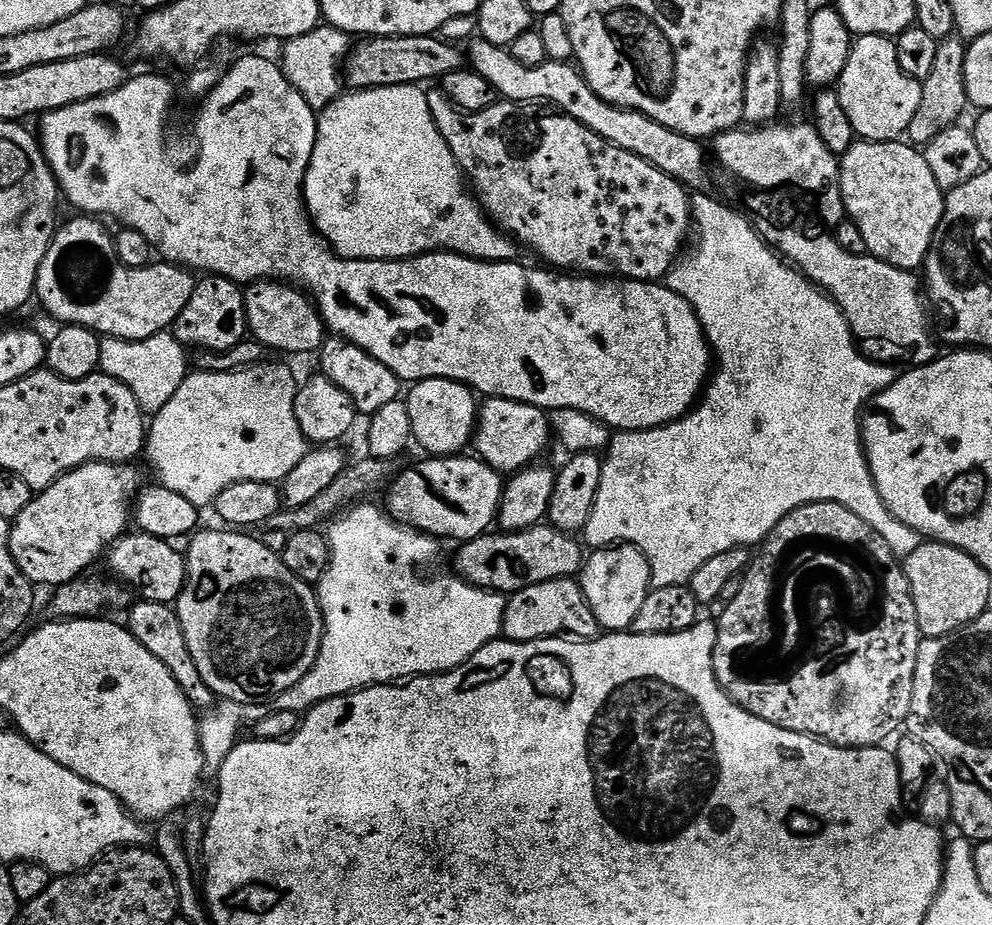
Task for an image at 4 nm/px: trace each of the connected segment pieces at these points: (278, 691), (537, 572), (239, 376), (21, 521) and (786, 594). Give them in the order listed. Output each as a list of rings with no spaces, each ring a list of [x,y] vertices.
[[[224,530],[228,532],[203,532],[197,531],[191,537],[192,545],[186,548],[186,563],[188,566],[188,577],[184,583],[184,589],[175,602],[176,613],[182,622],[182,634],[186,634],[186,646],[190,646],[190,655],[194,657],[195,664],[198,665],[198,674],[210,686],[210,690],[215,692],[217,697],[228,702],[247,705],[248,700],[260,700],[281,696],[283,692],[289,692],[294,685],[302,682],[306,674],[314,666],[314,662],[320,653],[320,643],[324,637],[324,616],[320,613],[320,601],[313,585],[302,582],[287,566],[284,565],[284,557],[279,551],[267,548],[260,540],[255,540],[252,534],[245,534],[240,530]]]
[[[551,526],[527,528],[521,532],[500,530],[497,533],[497,536],[485,534],[463,541],[457,547],[460,549],[456,552],[455,571],[459,579],[468,581],[476,588],[511,594],[526,590],[526,586],[538,586],[538,582],[575,577],[586,559],[585,549],[580,549],[581,541],[575,535],[560,532]]]
[[[276,364],[241,368],[238,372],[193,371],[178,386],[178,394],[151,417],[146,432],[146,457],[157,468],[156,476],[163,487],[182,494],[186,502],[198,509],[215,505],[216,496],[228,484],[238,482],[283,482],[302,462],[310,450],[296,417],[298,380]]]
[[[89,462],[83,464],[81,468],[75,468],[72,472],[68,472],[65,476],[60,476],[45,492],[33,495],[30,506],[26,506],[26,510],[22,510],[22,514],[18,514],[14,523],[11,525],[8,533],[8,549],[12,551],[12,561],[20,567],[20,573],[26,577],[33,585],[52,584],[51,586],[59,586],[75,580],[77,577],[83,577],[88,567],[95,562],[96,559],[105,555],[106,549],[115,544],[121,536],[125,535],[127,524],[130,524],[130,513],[134,508],[134,501],[138,496],[138,487],[136,488],[136,472],[127,463],[114,464],[111,462]]]
[[[818,502],[817,504],[807,504],[801,508],[795,508],[786,518],[782,518],[782,522],[778,522],[778,526],[761,541],[759,546],[755,549],[751,560],[748,563],[748,567],[744,570],[741,575],[741,582],[738,590],[738,594],[723,607],[724,611],[720,620],[717,619],[717,639],[721,641],[719,643],[719,651],[732,652],[734,651],[738,644],[734,640],[726,640],[729,636],[747,636],[748,644],[752,648],[756,648],[759,645],[764,647],[764,651],[760,654],[760,666],[761,674],[767,676],[764,680],[748,680],[746,678],[740,678],[738,676],[725,681],[725,691],[731,697],[733,701],[740,707],[744,708],[748,713],[754,714],[758,718],[762,718],[766,722],[770,722],[774,726],[779,728],[785,728],[791,732],[801,732],[803,736],[815,736],[817,740],[823,740],[826,744],[833,744],[839,748],[875,748],[877,746],[883,745],[884,740],[888,740],[892,736],[892,732],[901,731],[902,725],[907,721],[908,715],[910,714],[910,702],[912,701],[912,691],[914,690],[914,670],[916,669],[916,663],[918,662],[918,650],[920,649],[921,635],[920,627],[918,626],[918,610],[914,610],[914,598],[912,597],[912,591],[910,590],[910,582],[906,578],[904,569],[902,567],[901,561],[896,560],[897,553],[893,551],[891,547],[882,539],[881,533],[877,531],[875,527],[869,521],[863,520],[858,514],[854,514],[854,510],[850,510],[846,506],[841,504],[835,504],[834,502]]]

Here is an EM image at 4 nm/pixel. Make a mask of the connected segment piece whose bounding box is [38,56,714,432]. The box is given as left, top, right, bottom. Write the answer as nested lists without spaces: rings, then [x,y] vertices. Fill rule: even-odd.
[[[244,56],[228,73],[221,75],[213,86],[211,92],[203,97],[202,103],[204,105],[200,108],[200,113],[196,116],[196,136],[200,139],[200,149],[192,148],[188,152],[188,148],[184,144],[180,144],[177,148],[168,148],[168,140],[164,137],[164,127],[168,124],[168,111],[172,108],[172,84],[164,76],[136,76],[129,78],[122,87],[114,90],[105,96],[99,96],[93,100],[86,102],[78,102],[74,106],[66,106],[59,108],[53,112],[47,113],[39,121],[40,132],[38,131],[38,139],[40,147],[44,150],[44,157],[48,159],[48,165],[52,167],[52,173],[56,176],[56,183],[59,191],[73,204],[76,208],[81,208],[81,213],[84,214],[100,214],[96,212],[105,212],[108,216],[113,216],[116,220],[121,220],[119,223],[125,228],[133,228],[138,230],[138,234],[142,234],[147,240],[152,243],[153,249],[157,253],[160,252],[165,261],[171,262],[177,266],[183,266],[189,270],[197,270],[201,268],[201,273],[211,274],[214,276],[225,276],[228,280],[235,280],[241,286],[247,286],[258,280],[274,279],[291,282],[299,286],[303,291],[307,292],[309,297],[314,301],[320,317],[324,320],[327,331],[335,334],[337,337],[349,340],[352,344],[357,344],[363,352],[375,358],[378,362],[382,362],[382,366],[386,366],[394,375],[402,382],[419,382],[422,380],[457,380],[460,384],[466,384],[469,388],[475,390],[481,397],[491,398],[494,396],[501,396],[507,400],[517,400],[523,404],[533,404],[545,410],[555,408],[569,408],[570,410],[578,410],[584,412],[586,415],[592,416],[596,420],[608,425],[612,430],[619,430],[621,432],[645,432],[648,428],[663,428],[666,424],[672,424],[676,420],[682,419],[688,415],[693,408],[696,407],[709,379],[710,369],[714,364],[714,356],[710,351],[710,345],[707,336],[704,335],[704,327],[700,325],[700,319],[696,316],[696,312],[692,309],[692,305],[688,304],[678,295],[677,292],[672,292],[667,286],[660,282],[645,282],[643,280],[625,280],[623,278],[577,278],[572,274],[557,274],[552,270],[544,270],[548,272],[539,272],[536,268],[523,268],[520,264],[504,264],[505,262],[493,262],[491,260],[482,260],[470,256],[460,256],[456,252],[428,252],[425,256],[412,256],[408,260],[344,260],[337,256],[332,251],[332,245],[324,239],[316,230],[316,225],[312,223],[307,207],[304,203],[304,175],[308,172],[308,163],[314,152],[314,142],[316,141],[316,122],[318,119],[317,113],[313,108],[307,104],[306,98],[303,94],[295,88],[294,85],[287,80],[285,72],[279,63],[271,64],[264,56]]]

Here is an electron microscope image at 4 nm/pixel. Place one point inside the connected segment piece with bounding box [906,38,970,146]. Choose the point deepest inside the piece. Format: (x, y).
(944, 99)

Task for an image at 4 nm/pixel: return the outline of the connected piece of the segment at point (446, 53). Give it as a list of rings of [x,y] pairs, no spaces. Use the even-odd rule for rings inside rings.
[[[373,36],[364,38],[349,51],[342,64],[349,89],[381,88],[395,84],[419,84],[458,72],[462,68],[462,52],[455,43],[431,36]],[[357,44],[360,44],[357,46]],[[461,60],[461,64],[460,64]],[[349,84],[349,85],[348,85]]]

